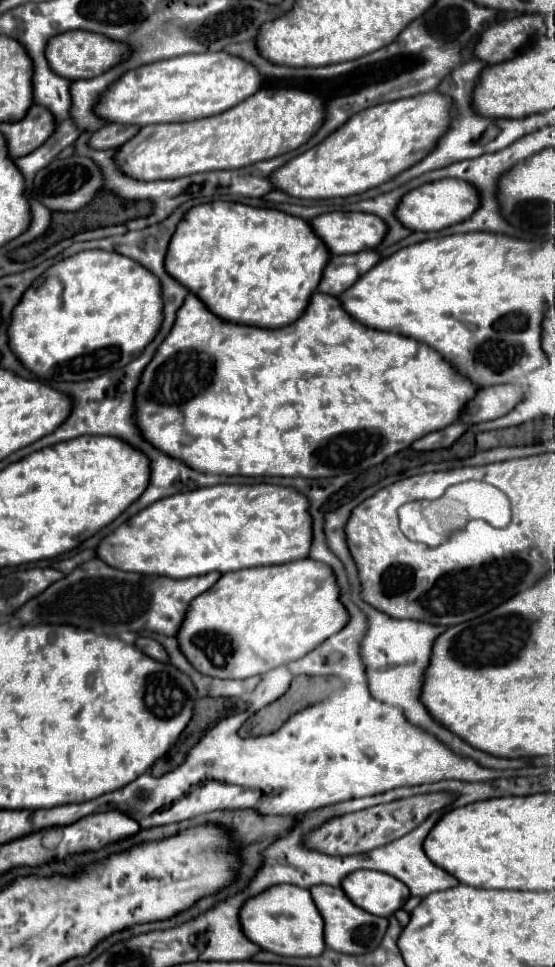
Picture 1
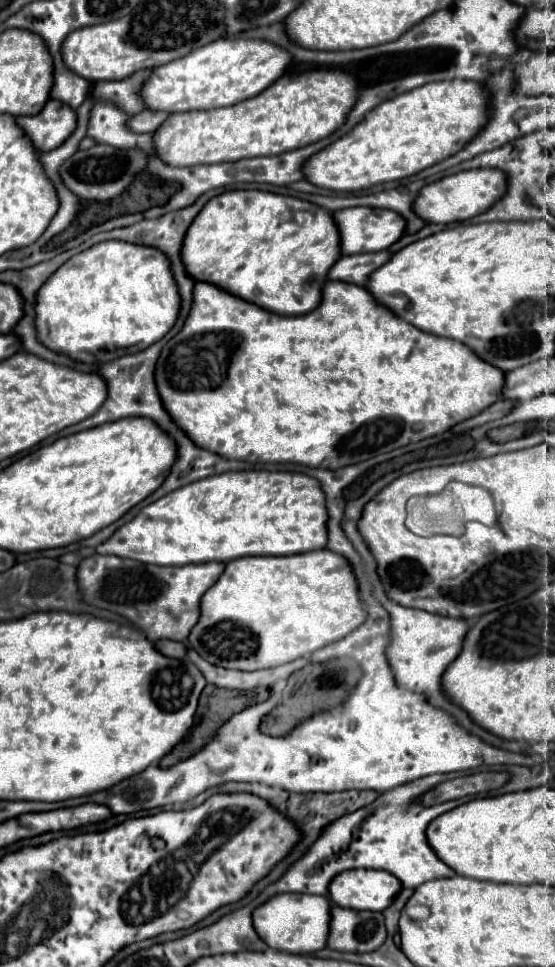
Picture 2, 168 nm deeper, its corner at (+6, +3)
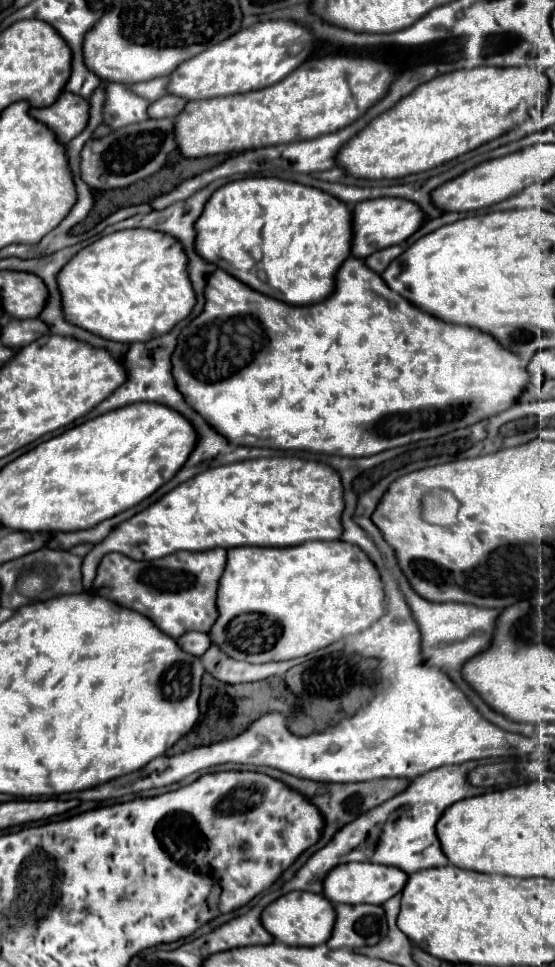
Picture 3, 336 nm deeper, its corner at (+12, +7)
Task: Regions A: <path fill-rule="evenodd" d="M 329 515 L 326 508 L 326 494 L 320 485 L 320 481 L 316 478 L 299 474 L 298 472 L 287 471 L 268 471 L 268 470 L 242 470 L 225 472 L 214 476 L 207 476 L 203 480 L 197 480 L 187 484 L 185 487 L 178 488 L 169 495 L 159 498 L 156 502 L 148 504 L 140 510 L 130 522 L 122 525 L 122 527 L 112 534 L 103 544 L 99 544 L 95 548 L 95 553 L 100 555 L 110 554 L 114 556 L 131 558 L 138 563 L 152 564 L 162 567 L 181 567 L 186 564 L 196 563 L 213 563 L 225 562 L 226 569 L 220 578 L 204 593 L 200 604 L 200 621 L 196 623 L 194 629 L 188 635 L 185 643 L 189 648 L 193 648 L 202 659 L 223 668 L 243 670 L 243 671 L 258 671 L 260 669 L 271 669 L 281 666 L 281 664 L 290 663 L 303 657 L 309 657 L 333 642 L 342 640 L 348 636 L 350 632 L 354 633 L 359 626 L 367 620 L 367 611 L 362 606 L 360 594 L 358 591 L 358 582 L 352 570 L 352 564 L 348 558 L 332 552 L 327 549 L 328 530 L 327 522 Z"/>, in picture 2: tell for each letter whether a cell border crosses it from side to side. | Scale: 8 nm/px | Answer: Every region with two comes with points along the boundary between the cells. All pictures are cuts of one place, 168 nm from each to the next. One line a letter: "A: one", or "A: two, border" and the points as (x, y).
A: two, border (326, 549), (311, 549), (301, 553), (285, 555), (242, 556), (231, 559), (226, 563)

